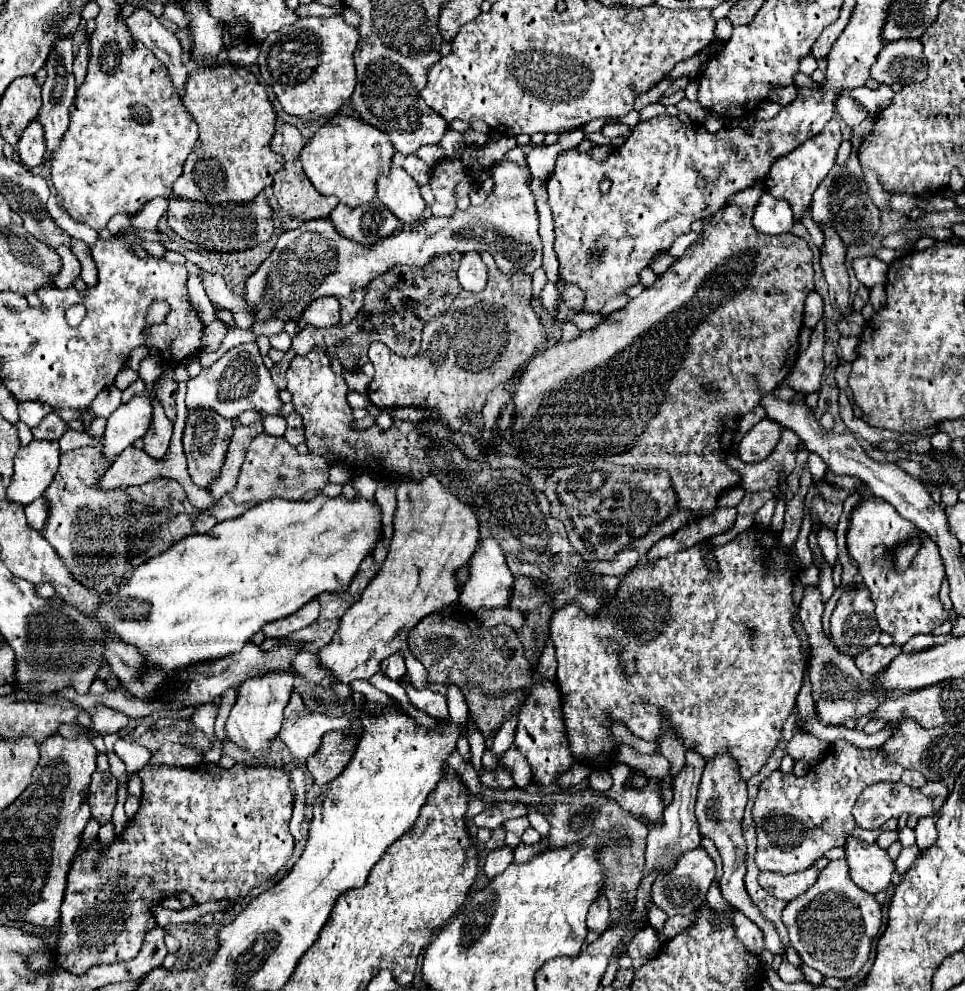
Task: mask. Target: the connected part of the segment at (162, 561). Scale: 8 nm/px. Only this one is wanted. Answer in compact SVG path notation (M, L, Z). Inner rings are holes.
M319 493L311 501L267 499L241 517L217 523L209 533L187 535L167 551L145 559L119 583L115 593L109 593L107 599L99 603L95 613L103 609L107 615L105 629L115 631L123 643L141 653L141 675L151 671L183 671L195 663L239 653L267 623L295 613L323 591L345 591L359 563L375 549L379 537L379 505L363 497L347 501L345 497L329 499Z

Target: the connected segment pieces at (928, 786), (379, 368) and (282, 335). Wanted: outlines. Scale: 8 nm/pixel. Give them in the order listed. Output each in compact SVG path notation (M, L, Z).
M927 781L919 791L927 797L937 797L937 795L947 797L947 787L945 787L943 781Z
M487 251L480 252L481 259L485 262L488 271L487 287L481 293L467 293L461 291L451 309L439 317L433 317L431 323L423 327L423 341L421 349L415 357L403 359L395 355L383 343L371 343L369 359L375 367L375 377L369 387L369 399L379 409L385 407L421 407L439 411L445 423L453 431L461 431L463 427L463 413L481 411L485 405L487 395L499 385L515 377L515 373L537 355L537 349L545 343L545 329L539 323L533 307L529 305L527 297L531 293L531 277L523 277L523 273L515 273L507 277L499 273L493 257Z
M285 330L281 331L278 335L269 338L269 340L272 347L283 352L287 352L291 347L291 338L287 335Z

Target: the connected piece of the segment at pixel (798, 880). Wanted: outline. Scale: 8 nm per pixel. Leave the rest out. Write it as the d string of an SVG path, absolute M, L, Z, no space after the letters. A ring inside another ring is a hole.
M809 867L805 871L791 873L791 875L761 871L757 879L759 879L759 885L769 895L773 895L777 899L783 899L783 901L791 901L793 897L799 897L801 893L805 893L815 883L817 875L819 875L819 871L813 869L813 867Z

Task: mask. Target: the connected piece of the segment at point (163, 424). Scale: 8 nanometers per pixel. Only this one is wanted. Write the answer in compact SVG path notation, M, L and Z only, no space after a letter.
M157 397L151 399L151 407L153 407L153 419L151 419L151 425L149 425L149 429L147 429L145 437L143 437L143 441L145 441L143 449L151 457L161 459L167 453L169 439L171 439L171 433L173 433L173 423L165 417L163 405L159 403Z

